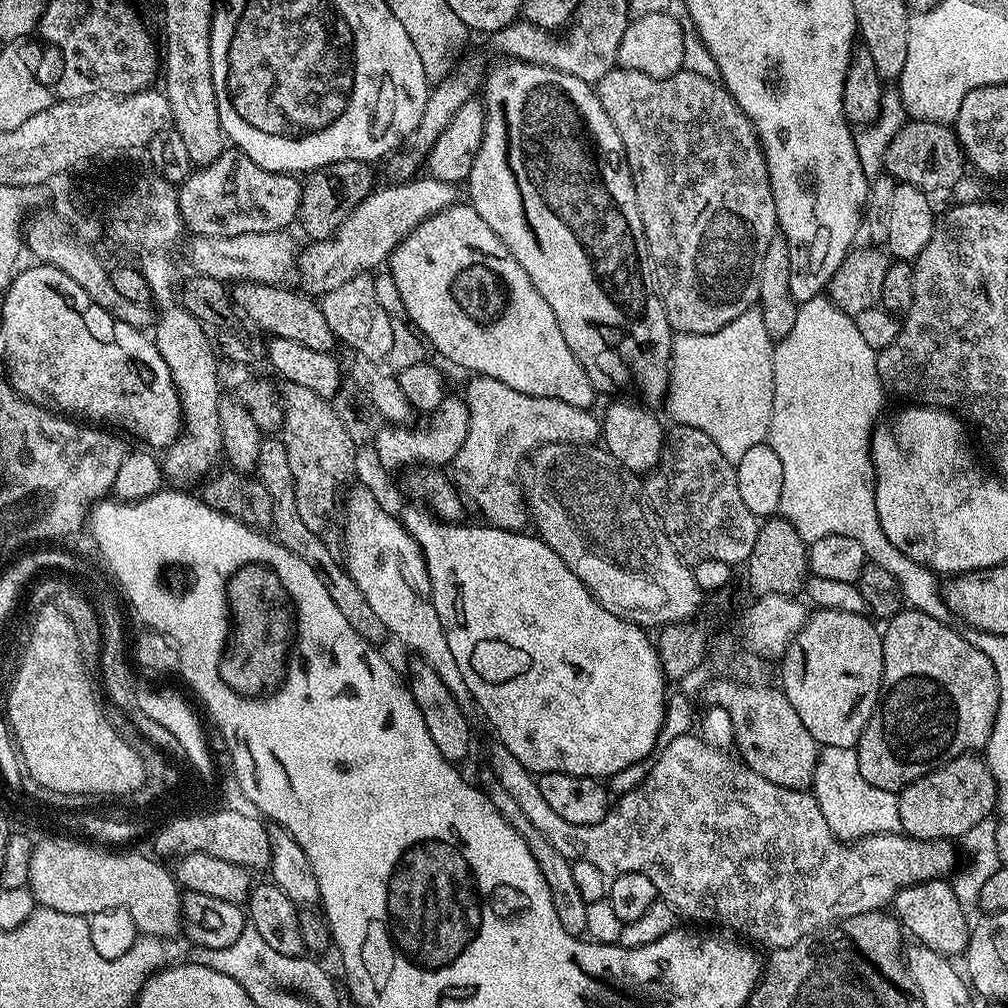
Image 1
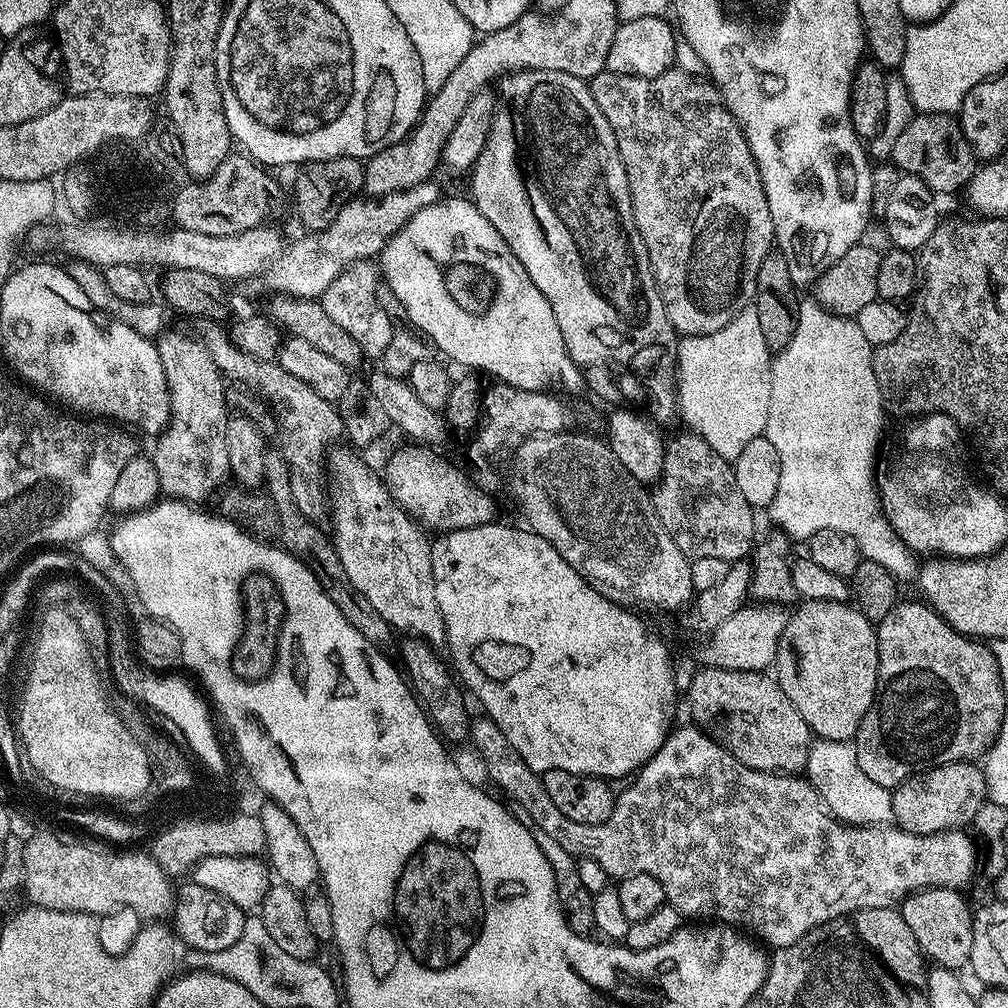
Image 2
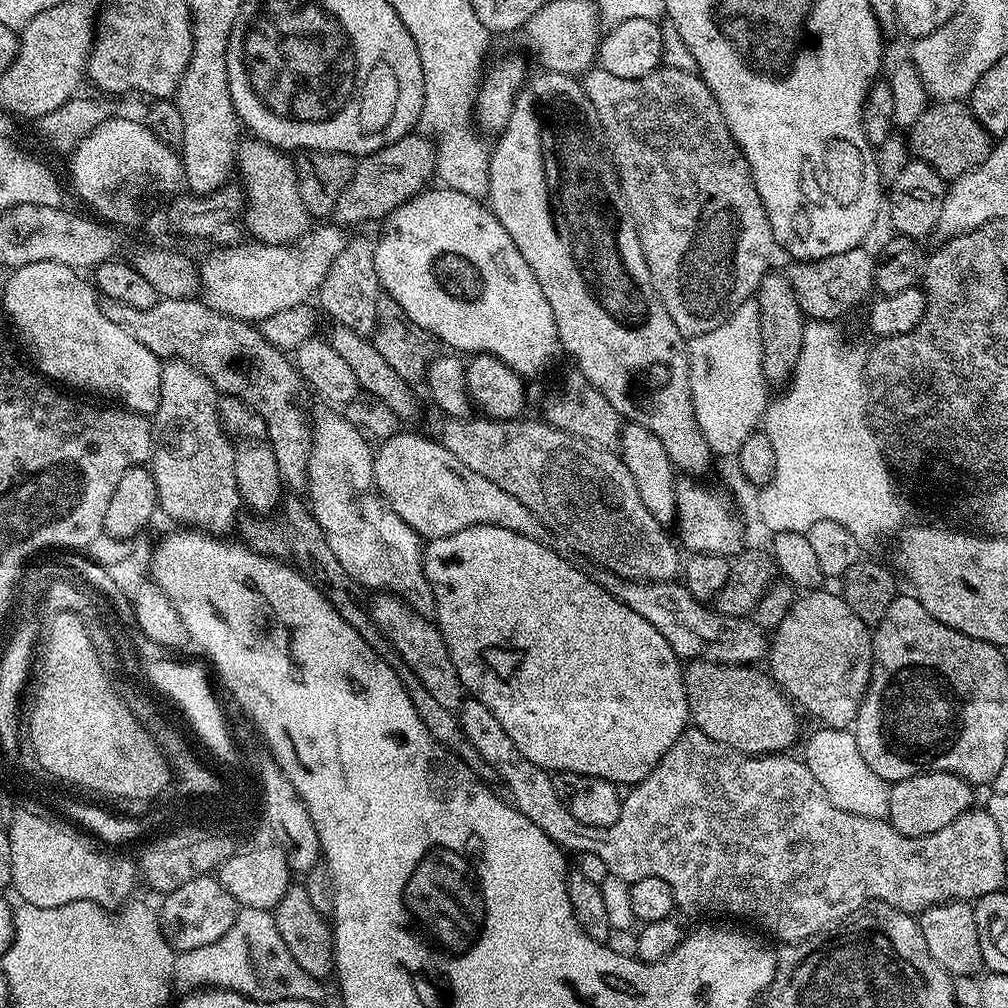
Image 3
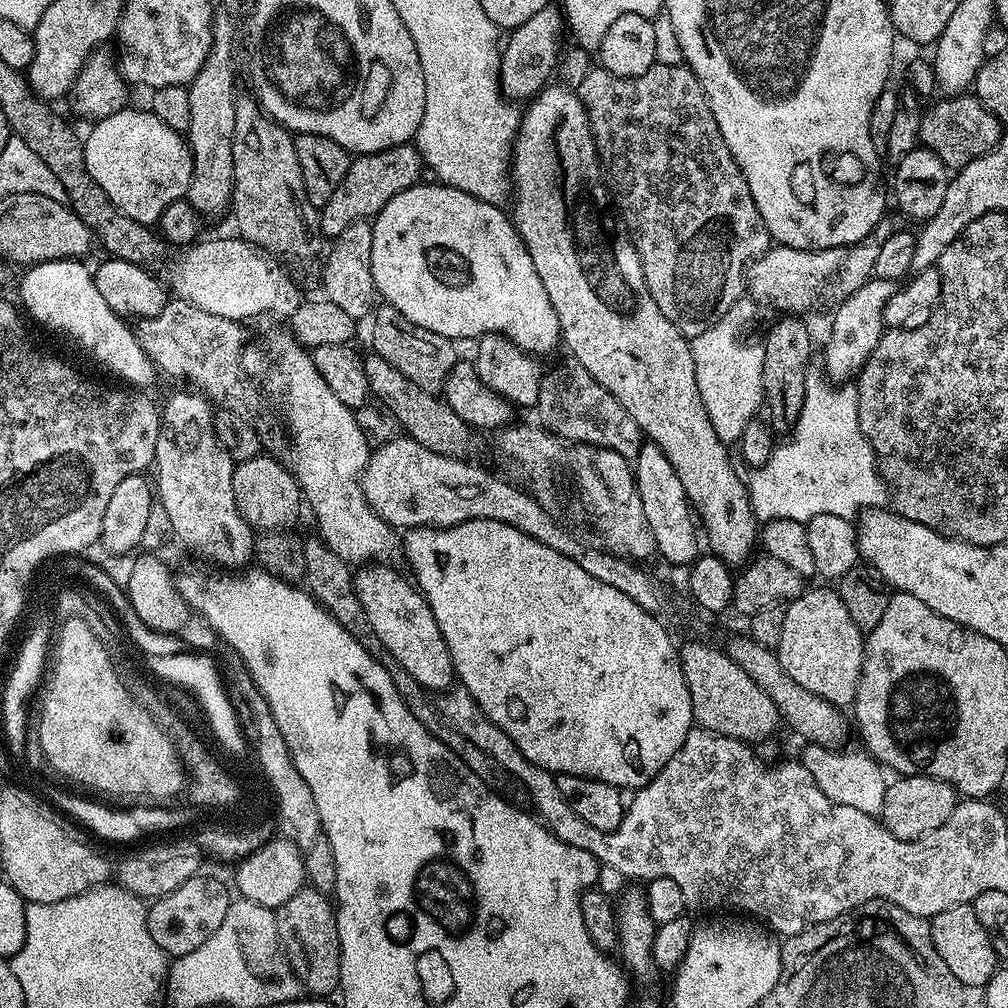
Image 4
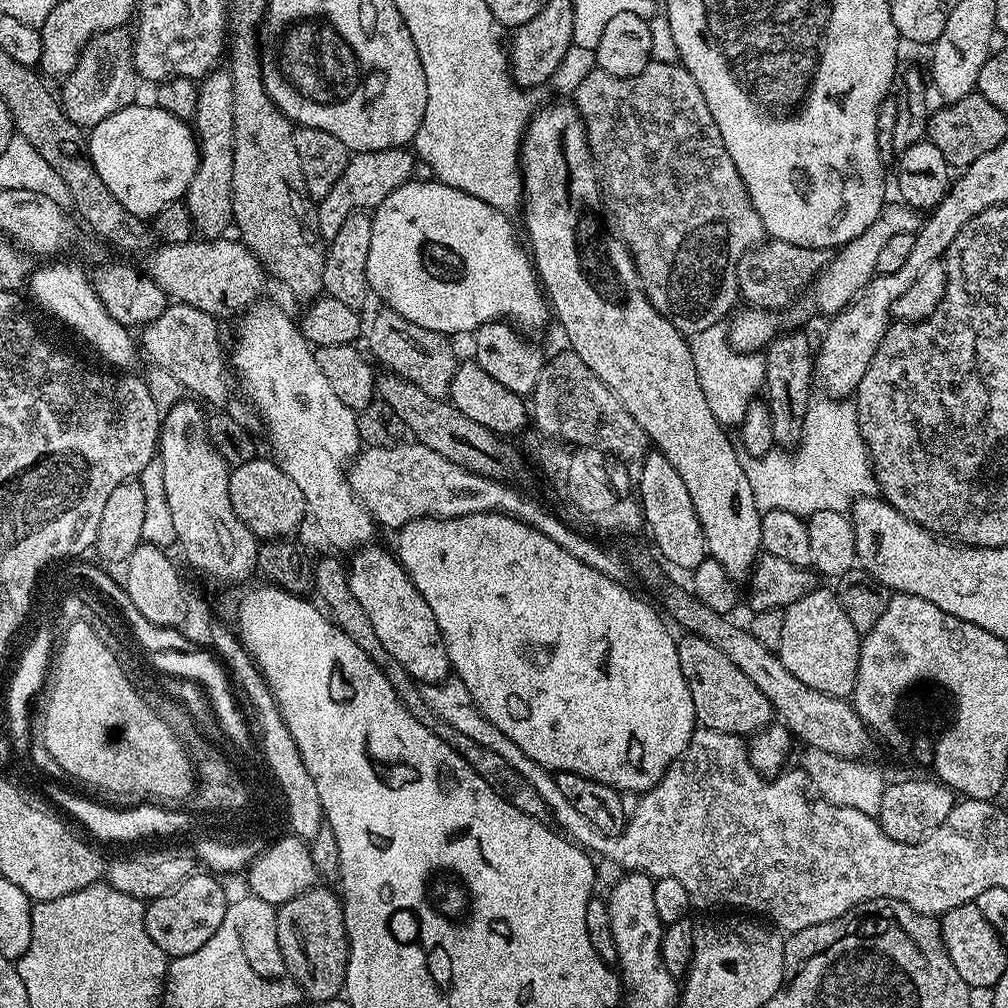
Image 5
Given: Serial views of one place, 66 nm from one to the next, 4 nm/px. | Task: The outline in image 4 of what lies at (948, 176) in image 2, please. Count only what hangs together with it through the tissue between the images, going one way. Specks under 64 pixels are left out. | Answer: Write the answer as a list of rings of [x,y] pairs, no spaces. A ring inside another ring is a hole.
[[[948,94],[940,100],[925,116],[919,117],[919,143],[932,151],[945,168],[959,170],[970,162],[982,158],[1000,140],[1002,125],[994,114],[982,106],[972,94]]]

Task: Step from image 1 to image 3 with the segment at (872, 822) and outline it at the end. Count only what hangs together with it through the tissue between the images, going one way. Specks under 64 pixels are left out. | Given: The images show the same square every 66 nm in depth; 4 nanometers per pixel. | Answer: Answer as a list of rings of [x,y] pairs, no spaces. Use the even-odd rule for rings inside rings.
[[[817,727],[817,732],[804,744],[802,759],[804,765],[818,778],[826,798],[834,802],[842,811],[865,816],[871,820],[882,820],[890,810],[889,781],[878,778],[870,766],[862,759],[858,750],[855,731],[848,728]]]

